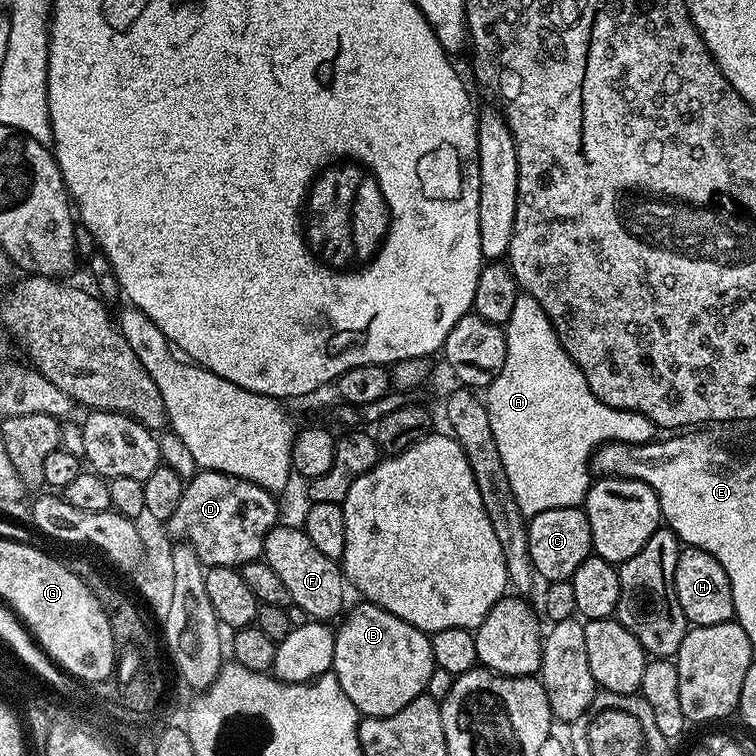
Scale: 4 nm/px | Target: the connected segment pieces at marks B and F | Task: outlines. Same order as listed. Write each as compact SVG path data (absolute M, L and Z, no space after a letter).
M360 602L360 605L352 613L350 612L339 621L340 628L338 624L335 629L336 641L334 642L332 671L336 673L342 690L346 690L346 698L354 702L361 717L389 716L402 710L402 706L414 702L414 698L425 695L430 682L430 674L437 667L429 633L410 626L410 622L390 614L385 608L379 608L377 604Z
M284 522L277 523L276 527L271 528L266 534L262 559L281 578L282 584L289 591L292 603L302 606L305 617L332 622L345 611L346 581L341 565L337 561L326 558L326 554L321 554L314 547L314 542L310 542L303 527L291 528Z

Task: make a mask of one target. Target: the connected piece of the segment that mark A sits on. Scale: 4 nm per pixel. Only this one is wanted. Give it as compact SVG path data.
M517 295L514 311L506 325L508 349L502 370L486 389L486 405L490 430L509 479L512 498L517 500L521 514L531 518L542 510L579 508L584 503L590 487L590 461L592 453L602 444L647 444L653 439L654 425L641 412L606 406L590 390L582 370L566 354L558 334L552 329L548 315L532 296Z

